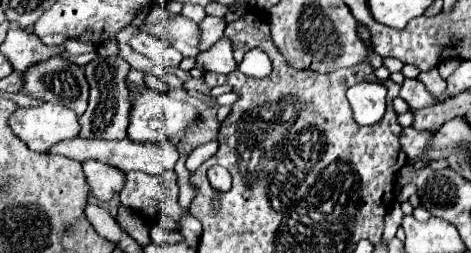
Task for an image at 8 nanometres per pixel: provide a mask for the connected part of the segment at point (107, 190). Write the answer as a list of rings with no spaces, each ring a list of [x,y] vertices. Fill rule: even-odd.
[[[84,161],[84,173],[88,179],[88,185],[92,193],[98,197],[98,201],[112,199],[114,193],[118,193],[124,187],[124,173],[120,169],[114,169],[112,165],[104,165],[100,161]]]

